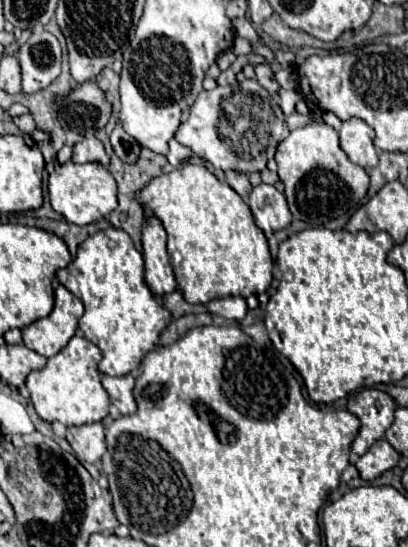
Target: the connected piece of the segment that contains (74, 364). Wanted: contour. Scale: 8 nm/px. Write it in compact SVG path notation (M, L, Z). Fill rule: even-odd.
M73 336L59 354L47 360L43 370L33 370L27 376L27 390L39 418L45 422L61 422L65 426L101 422L109 414L109 394L101 386L101 376L97 370L99 360L101 350L95 344L83 336Z

